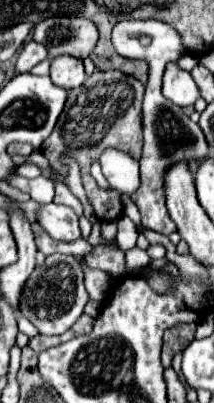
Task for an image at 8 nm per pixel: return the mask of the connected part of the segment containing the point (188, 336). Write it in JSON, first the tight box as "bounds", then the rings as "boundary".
{"bounds":[163,324,195,368],"boundary":[[[177,324],[163,336],[163,366],[171,368],[171,360],[177,352],[183,352],[195,338],[195,324]]]}

